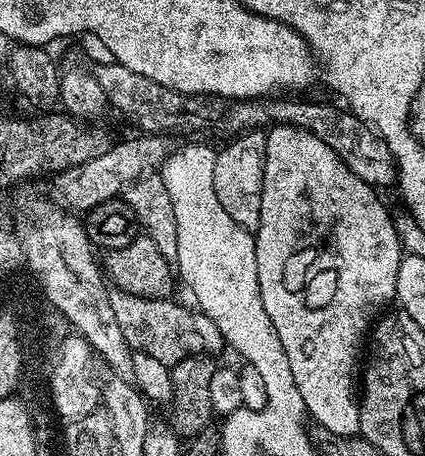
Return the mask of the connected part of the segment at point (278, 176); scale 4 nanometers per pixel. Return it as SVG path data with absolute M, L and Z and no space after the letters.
M275 124L265 133L265 138L267 139L267 151L263 167L261 214L259 215L259 227L255 230L255 263L259 271L259 295L263 299L263 307L267 310L267 315L275 327L275 333L279 335L279 343L283 343L283 351L287 351L287 363L291 363L291 375L295 375L295 387L299 387L299 395L303 395L306 414L312 420L314 417L320 428L331 431L340 437L355 437L361 431L358 389L359 361L357 365L357 356L360 353L362 356L363 346L371 333L371 326L378 320L382 310L386 308L384 305L389 300L392 302L397 296L397 276L403 256L401 241L397 237L397 226L394 218L392 216L389 218L384 203L377 198L378 190L374 186L368 185L363 179L359 179L359 175L352 173L339 159L339 155L335 151L331 151L331 147L327 147L327 143L323 143L314 133L299 129L296 125Z

